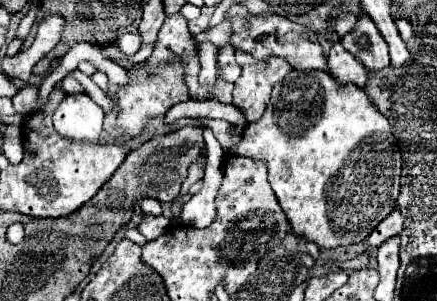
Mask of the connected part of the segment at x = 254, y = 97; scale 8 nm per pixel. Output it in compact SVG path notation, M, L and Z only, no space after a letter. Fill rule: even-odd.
M235 50L241 76L235 82L235 104L245 110L247 120L255 122L263 116L275 82L281 82L293 66L285 58L271 56L269 60L255 60L243 50Z

